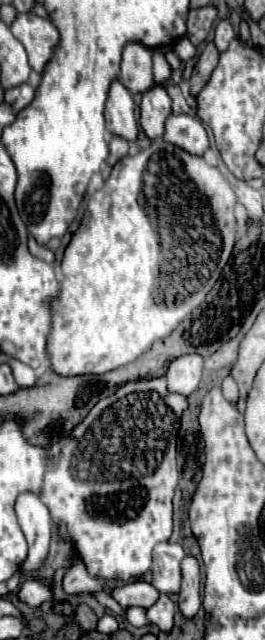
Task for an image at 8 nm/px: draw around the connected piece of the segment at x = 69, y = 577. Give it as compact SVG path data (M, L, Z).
M72 550L72 564L70 564L70 568L66 570L62 588L64 588L66 594L90 592L90 594L94 594L94 598L96 598L102 606L110 608L114 614L124 614L124 610L110 598L110 594L102 588L102 584L86 572L86 566L84 566L84 562L82 562L82 558L78 556L76 550Z

